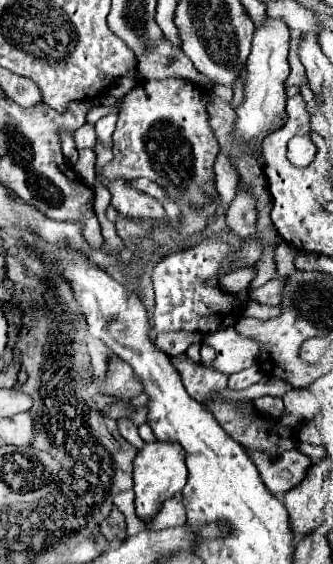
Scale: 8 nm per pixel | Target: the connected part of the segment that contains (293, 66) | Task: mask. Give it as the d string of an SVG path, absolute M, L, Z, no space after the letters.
M294 37L290 41L290 77L286 81L286 85L308 85L308 79L306 79L306 73L304 73L304 67L302 63L298 61L298 53L296 53L296 47L298 47L298 37Z

